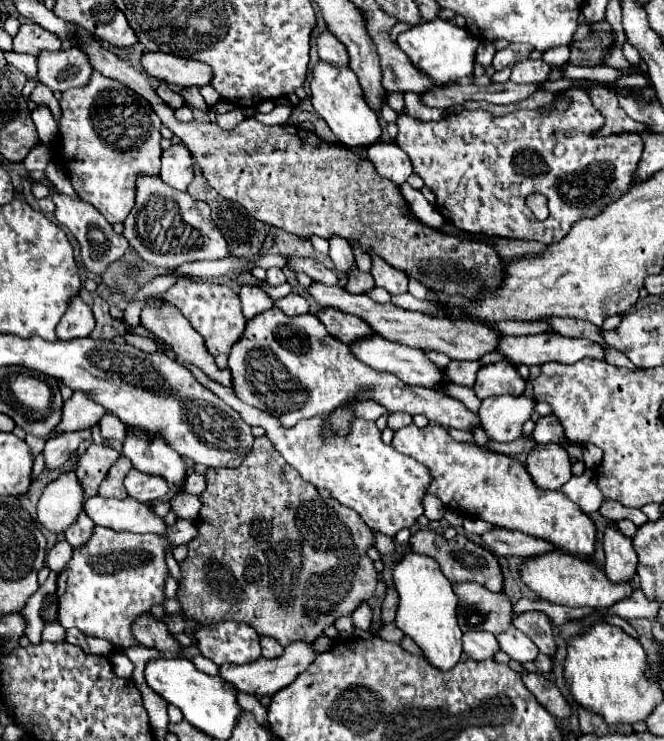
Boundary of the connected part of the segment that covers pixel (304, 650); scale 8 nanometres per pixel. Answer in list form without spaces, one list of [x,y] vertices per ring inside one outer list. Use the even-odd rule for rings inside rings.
[[[293,641],[293,645],[287,645],[285,647],[285,653],[277,659],[265,659],[265,657],[259,657],[257,661],[251,661],[249,663],[249,673],[247,673],[247,663],[225,663],[221,665],[221,671],[219,675],[229,681],[233,687],[237,687],[237,691],[243,691],[243,693],[249,693],[249,695],[273,695],[277,693],[279,689],[283,689],[285,685],[293,683],[297,679],[299,673],[303,673],[307,669],[307,665],[311,665],[317,657],[317,649],[315,645],[309,645],[309,643],[303,643],[303,641]]]

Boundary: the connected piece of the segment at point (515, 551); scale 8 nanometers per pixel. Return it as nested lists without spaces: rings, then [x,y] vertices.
[[[491,529],[481,535],[483,543],[487,545],[489,551],[495,555],[517,555],[517,557],[531,557],[539,553],[547,553],[549,549],[555,549],[551,543],[529,537],[521,531],[507,531],[507,529]]]

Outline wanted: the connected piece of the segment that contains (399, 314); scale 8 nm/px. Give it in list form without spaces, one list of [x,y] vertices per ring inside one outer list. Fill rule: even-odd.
[[[313,283],[309,287],[311,297],[321,303],[323,307],[335,307],[345,313],[353,313],[361,319],[365,319],[379,335],[383,335],[389,341],[397,341],[409,347],[417,347],[423,351],[439,351],[445,353],[453,361],[477,361],[481,355],[491,353],[497,347],[499,333],[481,325],[481,323],[467,323],[459,319],[437,319],[425,313],[413,313],[407,309],[401,309],[393,303],[375,303],[367,295],[351,295],[341,287],[327,287],[323,283]]]

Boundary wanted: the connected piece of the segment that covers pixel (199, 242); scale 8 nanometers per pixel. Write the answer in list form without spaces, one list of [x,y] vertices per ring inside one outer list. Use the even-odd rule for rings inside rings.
[[[141,175],[137,179],[137,203],[125,219],[123,237],[143,261],[167,269],[175,269],[189,261],[211,261],[231,255],[231,247],[213,223],[211,207],[207,203],[197,201],[189,193],[177,191],[165,185],[159,177],[149,175]]]

